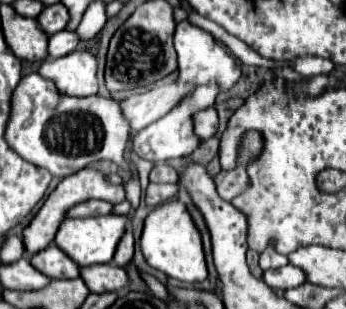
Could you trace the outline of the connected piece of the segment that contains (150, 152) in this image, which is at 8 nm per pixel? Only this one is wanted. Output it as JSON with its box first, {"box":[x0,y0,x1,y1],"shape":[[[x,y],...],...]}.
{"box":[131,83,219,161],"shape":[[[211,83],[211,85],[205,85],[205,87],[197,87],[193,91],[193,95],[189,95],[185,101],[179,103],[179,107],[175,107],[171,113],[167,113],[165,117],[161,117],[159,121],[143,127],[141,131],[137,131],[133,137],[131,137],[131,149],[147,159],[147,161],[169,161],[169,159],[177,159],[177,157],[185,157],[185,155],[191,155],[197,145],[201,143],[195,133],[193,133],[193,113],[199,111],[199,109],[205,109],[205,107],[211,107],[215,105],[215,99],[219,95],[219,85]]]}

